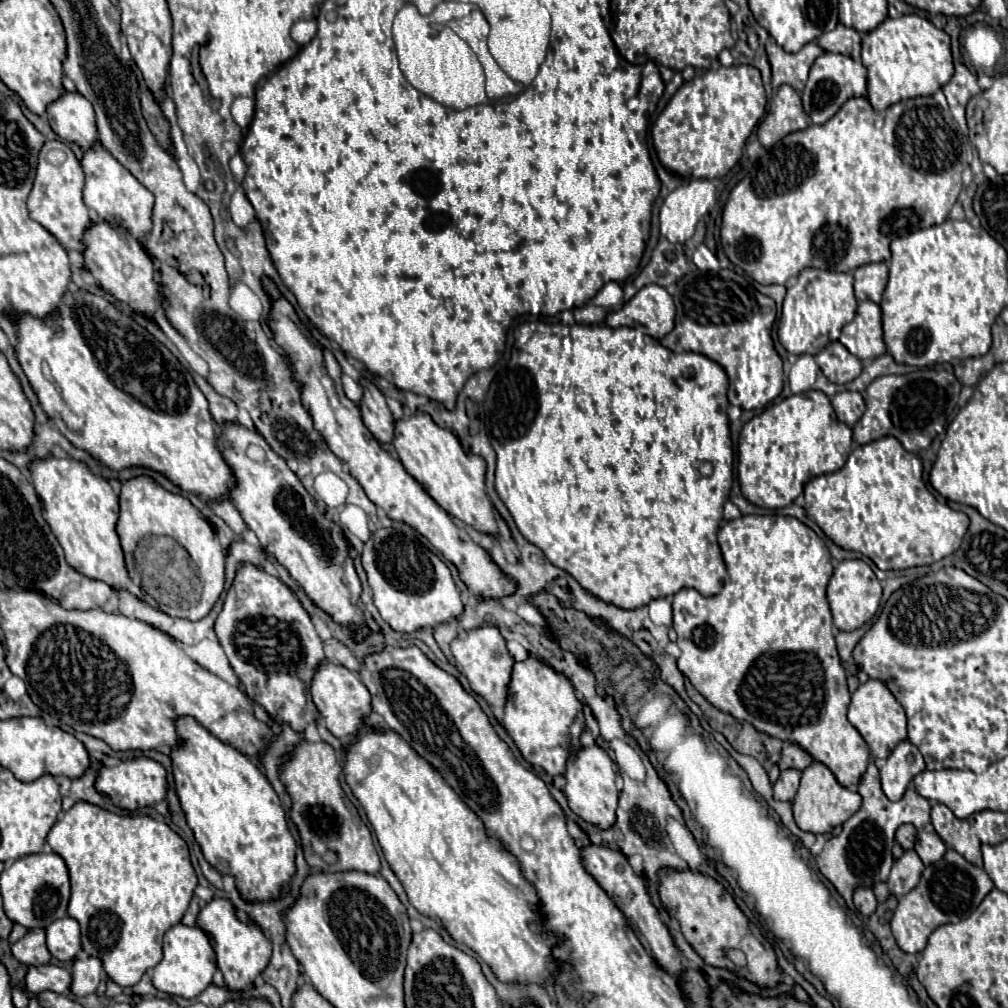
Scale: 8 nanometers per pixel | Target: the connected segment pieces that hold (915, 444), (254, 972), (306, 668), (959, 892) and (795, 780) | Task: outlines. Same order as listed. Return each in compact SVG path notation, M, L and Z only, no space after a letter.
M914 370L910 374L878 376L864 392L866 412L852 428L856 444L868 444L882 436L894 436L908 452L928 448L936 434L946 428L948 416L954 412L960 394L960 382L944 370Z
M212 898L196 920L196 926L202 928L212 938L212 948L216 954L216 964L224 974L226 986L230 990L242 990L252 984L252 980L268 966L268 958L272 952L270 940L262 934L262 930L254 922L240 922L236 916L236 908L226 898Z
M242 562L214 630L242 688L270 716L290 724L296 732L320 718L316 706L312 706L308 682L312 670L324 660L324 646L308 612L280 578Z
M948 850L948 854L940 862L924 870L918 886L898 900L898 908L890 922L898 946L908 954L922 952L928 944L928 936L938 926L968 918L968 914L972 914L980 906L980 902L992 888L994 884L982 868L966 862L956 850Z
M782 770L780 778L774 784L774 798L776 800L792 800L796 796L796 790L800 786L800 770Z

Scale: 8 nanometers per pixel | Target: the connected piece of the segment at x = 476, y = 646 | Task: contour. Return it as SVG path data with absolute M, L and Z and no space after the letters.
M482 626L482 628L472 628L464 632L462 636L454 638L450 642L452 654L456 658L456 666L466 674L472 690L480 694L490 706L504 706L504 690L508 690L508 678L512 674L512 654L506 648L506 640L502 638L500 630L496 626Z

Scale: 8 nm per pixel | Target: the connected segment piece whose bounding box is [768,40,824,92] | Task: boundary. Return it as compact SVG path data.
M774 40L768 42L768 60L772 66L772 84L778 88L782 84L792 86L796 92L804 90L804 84L808 80L808 70L812 62L824 54L824 50L810 42L800 52L790 54L784 48L780 48Z

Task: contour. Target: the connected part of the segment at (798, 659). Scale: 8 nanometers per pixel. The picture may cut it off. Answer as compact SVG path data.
M774 514L740 516L724 522L718 544L730 576L722 592L706 598L696 590L682 588L674 594L674 630L682 650L678 668L712 706L752 722L760 732L804 746L814 760L832 770L842 786L858 786L870 762L870 750L846 718L850 692L836 652L832 612L826 600L826 586L832 576L832 556L826 542L800 520Z

